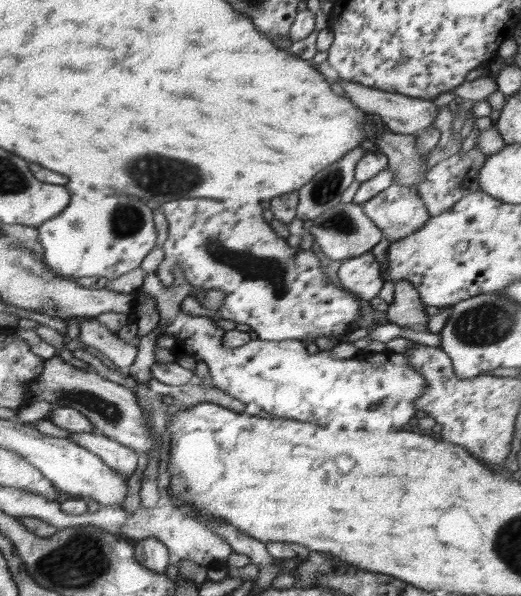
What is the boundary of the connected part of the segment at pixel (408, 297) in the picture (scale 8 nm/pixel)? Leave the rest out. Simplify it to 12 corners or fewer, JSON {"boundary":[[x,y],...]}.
{"boundary":[[394,282],[389,323],[412,330],[429,316],[414,285]]}

